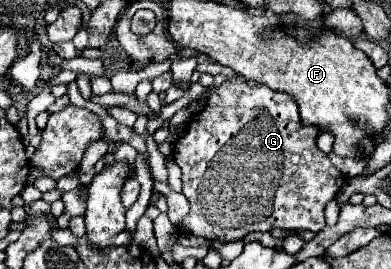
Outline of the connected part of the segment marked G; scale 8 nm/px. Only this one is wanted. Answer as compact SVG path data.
M243 78L227 80L211 88L205 108L193 116L187 130L173 146L173 160L183 172L181 194L189 200L191 210L181 220L179 228L197 238L219 242L241 240L251 232L269 232L273 228L285 230L311 230L325 228L323 208L337 196L345 176L331 164L315 140L321 128L303 126L295 100L285 92L273 92L261 84L249 86Z

